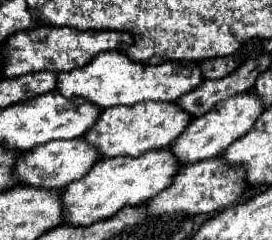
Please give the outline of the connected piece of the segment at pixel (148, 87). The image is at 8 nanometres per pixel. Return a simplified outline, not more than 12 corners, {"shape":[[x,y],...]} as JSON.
{"shape":[[102,52],[58,74],[58,92],[100,108],[176,102],[198,62],[136,64]]}

